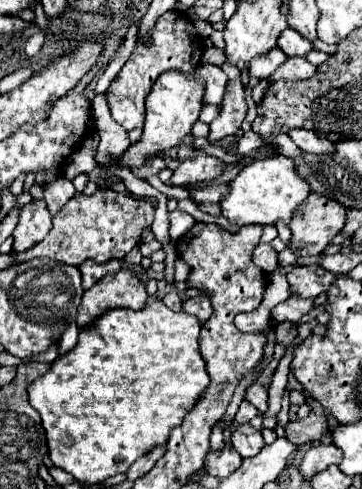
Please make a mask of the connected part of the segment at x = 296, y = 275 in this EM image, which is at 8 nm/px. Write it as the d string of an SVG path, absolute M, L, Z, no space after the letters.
M310 265L310 267L302 267L302 269L294 267L286 277L288 277L288 283L290 283L290 295L298 295L302 299L314 299L316 295L324 293L322 287L316 287L318 283L322 283L322 279L326 279L326 277L318 275L318 265Z

